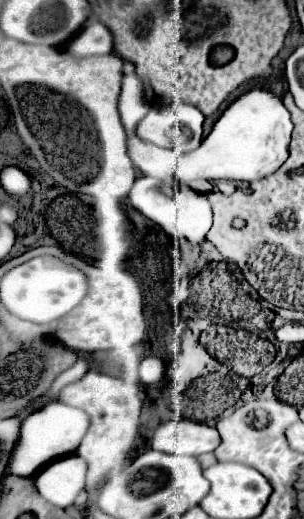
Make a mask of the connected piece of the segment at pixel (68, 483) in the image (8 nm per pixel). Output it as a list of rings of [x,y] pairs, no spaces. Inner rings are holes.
[[[80,456],[54,460],[36,476],[36,488],[48,502],[60,502],[60,496],[72,496],[76,484],[84,484],[86,468],[88,464]]]

